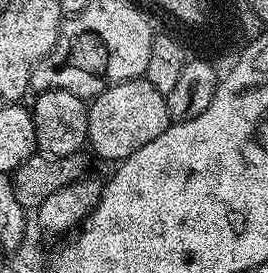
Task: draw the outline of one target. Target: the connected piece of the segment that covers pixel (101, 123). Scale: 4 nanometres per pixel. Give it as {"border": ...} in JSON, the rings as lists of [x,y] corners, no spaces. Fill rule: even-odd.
{"border":[[[144,79],[120,82],[110,86],[88,105],[88,145],[98,157],[106,161],[121,163],[140,151],[144,143],[152,143],[156,135],[171,124],[168,107],[163,93],[156,91],[152,83]]]}

